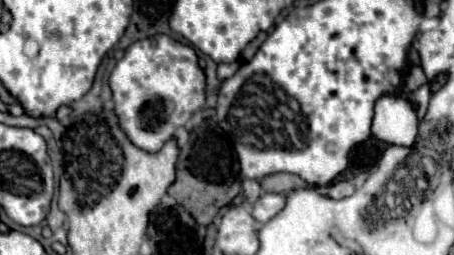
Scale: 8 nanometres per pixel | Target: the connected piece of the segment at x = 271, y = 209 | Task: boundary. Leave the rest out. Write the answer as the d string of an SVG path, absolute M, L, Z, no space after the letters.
M263 193L253 205L253 217L259 223L271 221L285 207L285 197L279 193Z

